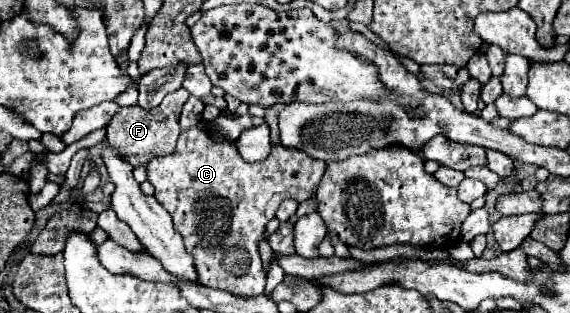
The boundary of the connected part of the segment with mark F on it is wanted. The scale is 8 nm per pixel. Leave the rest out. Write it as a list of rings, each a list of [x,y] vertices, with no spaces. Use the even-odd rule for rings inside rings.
[[[177,89],[173,93],[169,93],[163,103],[155,109],[141,109],[139,105],[133,107],[121,107],[117,111],[117,115],[113,115],[111,123],[107,125],[107,141],[119,149],[119,153],[133,165],[147,165],[153,157],[163,157],[163,155],[171,155],[175,151],[175,143],[177,137],[181,133],[181,125],[179,125],[179,115],[181,115],[181,107],[183,103],[189,99],[189,91],[187,89]]]

